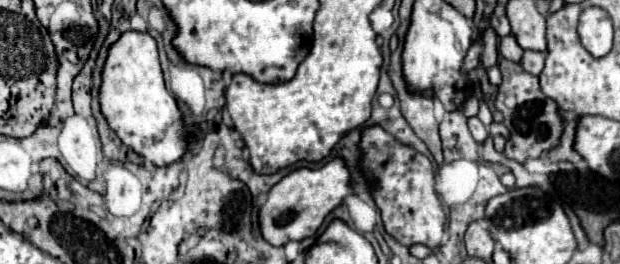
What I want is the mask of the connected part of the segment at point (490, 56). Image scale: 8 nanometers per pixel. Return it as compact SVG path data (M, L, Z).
M485 28L485 32L483 32L483 54L481 54L485 68L491 68L491 66L498 64L498 40L499 38L493 28Z

